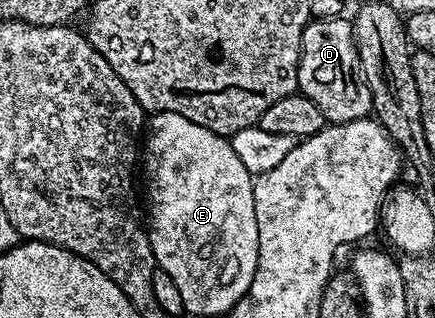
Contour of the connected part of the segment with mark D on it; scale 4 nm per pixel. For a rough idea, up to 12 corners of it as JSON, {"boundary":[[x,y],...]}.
{"boundary":[[346,16],[304,28],[298,89],[327,123],[372,114]]}

